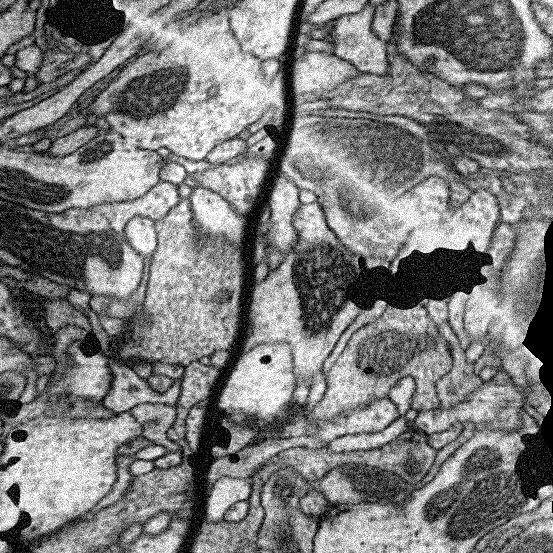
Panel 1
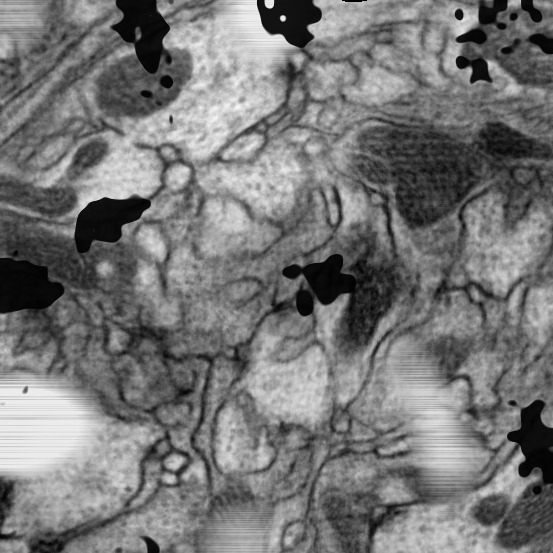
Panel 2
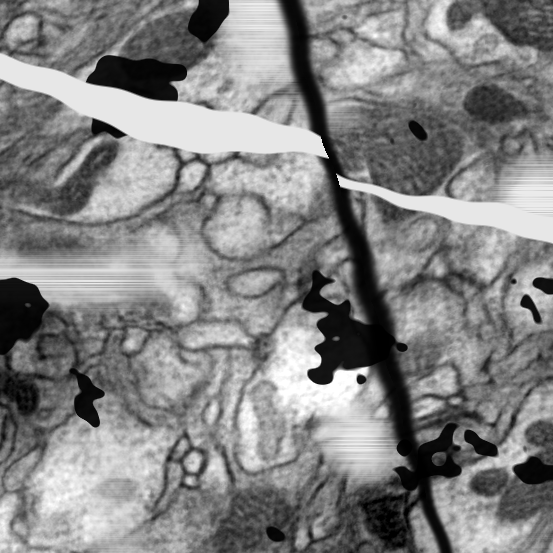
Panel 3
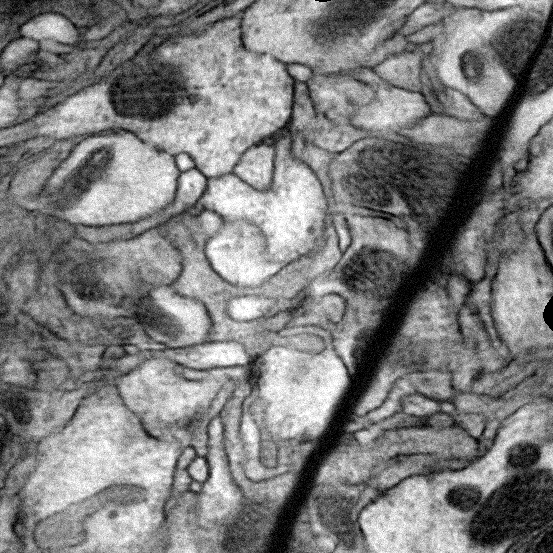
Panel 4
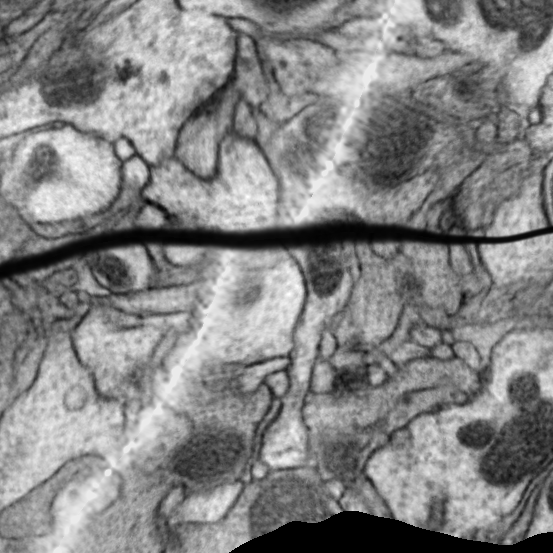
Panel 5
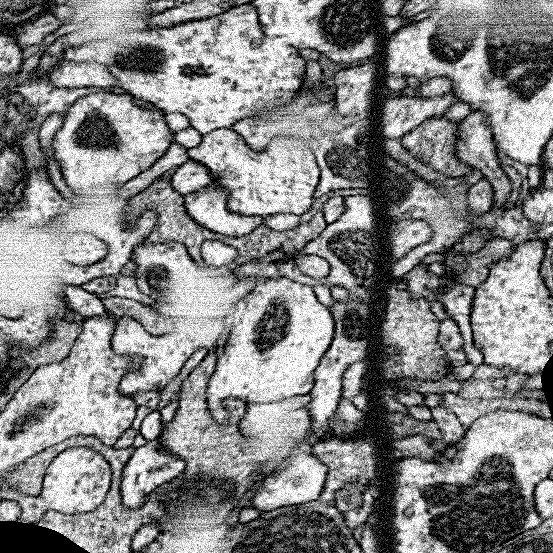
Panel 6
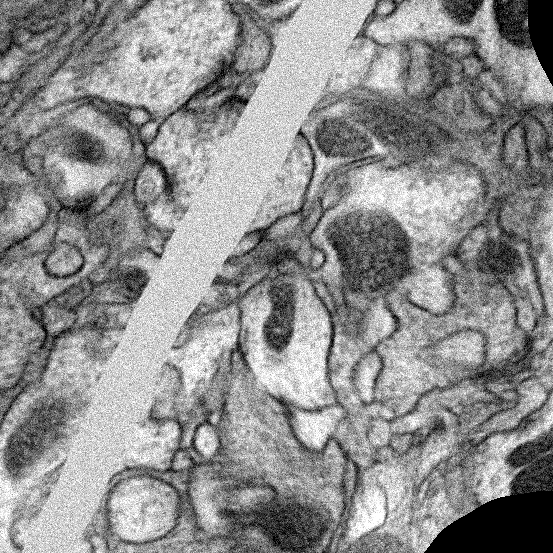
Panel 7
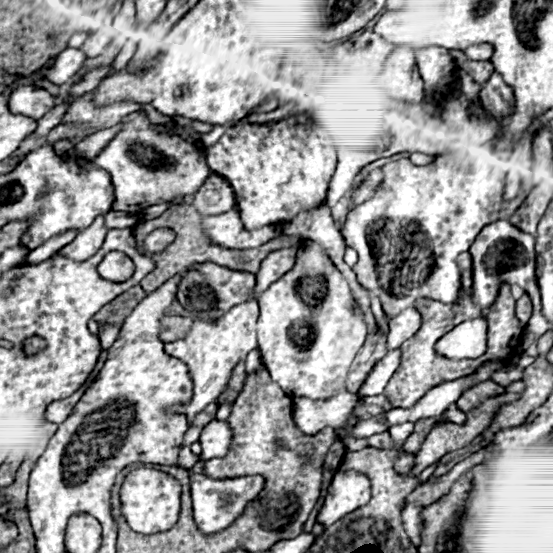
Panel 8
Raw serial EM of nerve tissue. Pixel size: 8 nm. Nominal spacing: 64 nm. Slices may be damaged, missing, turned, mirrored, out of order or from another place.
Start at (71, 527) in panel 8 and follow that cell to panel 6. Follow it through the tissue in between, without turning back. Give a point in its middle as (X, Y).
(6, 512)

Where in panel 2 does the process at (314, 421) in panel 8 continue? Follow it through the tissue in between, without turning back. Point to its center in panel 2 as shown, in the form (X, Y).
(295, 437)

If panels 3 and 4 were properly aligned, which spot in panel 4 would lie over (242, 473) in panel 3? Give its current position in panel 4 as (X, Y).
(246, 480)

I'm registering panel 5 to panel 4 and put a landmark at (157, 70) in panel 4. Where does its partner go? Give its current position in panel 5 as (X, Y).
(85, 54)

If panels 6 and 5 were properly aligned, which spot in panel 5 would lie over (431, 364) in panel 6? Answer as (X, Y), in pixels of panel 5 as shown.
(446, 298)

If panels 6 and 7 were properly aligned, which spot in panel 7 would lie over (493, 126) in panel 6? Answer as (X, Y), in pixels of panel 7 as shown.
(513, 76)

